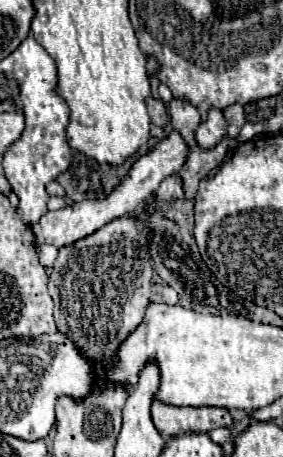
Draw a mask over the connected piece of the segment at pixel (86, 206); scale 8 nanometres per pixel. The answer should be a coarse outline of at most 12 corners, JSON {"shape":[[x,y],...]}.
{"shape":[[178,132],[140,156],[102,200],[46,212],[32,226],[56,248],[134,212],[186,162]]}

